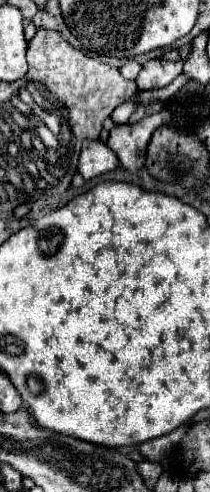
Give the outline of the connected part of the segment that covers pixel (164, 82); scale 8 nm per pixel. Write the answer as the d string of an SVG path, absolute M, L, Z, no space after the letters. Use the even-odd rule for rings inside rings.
M164 58L148 60L142 66L136 84L140 90L160 90L166 88L180 74L182 74L182 62L168 62Z

